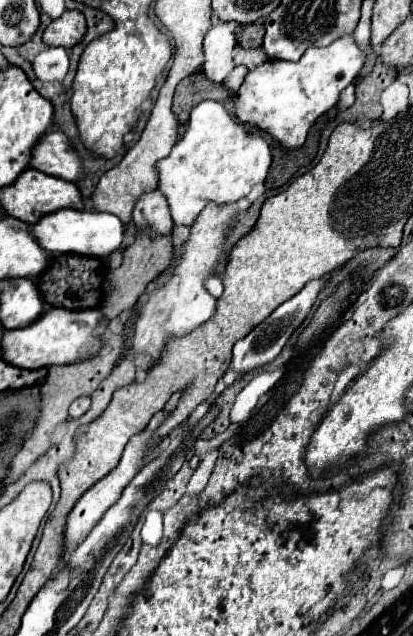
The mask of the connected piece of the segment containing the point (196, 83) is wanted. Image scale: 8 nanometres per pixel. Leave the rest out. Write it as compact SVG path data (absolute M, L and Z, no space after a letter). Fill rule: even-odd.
M201 71L191 75L189 79L185 77L175 91L175 99L173 99L173 111L179 115L181 121L189 119L191 109L201 103L203 99L223 99L227 103L227 107L231 107L235 93L231 89L227 89L223 83L215 83L211 79L207 79Z

